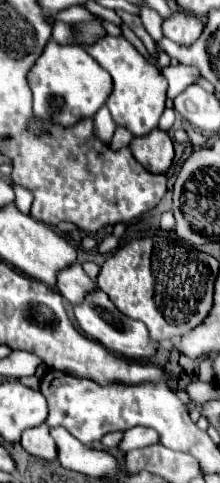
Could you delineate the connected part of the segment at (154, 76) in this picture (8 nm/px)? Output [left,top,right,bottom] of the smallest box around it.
[52,23,168,137]

